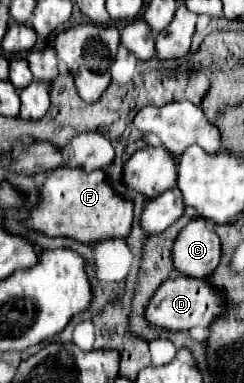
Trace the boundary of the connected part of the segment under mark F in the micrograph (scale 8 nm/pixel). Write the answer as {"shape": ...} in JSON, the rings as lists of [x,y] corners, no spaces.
{"shape":[[[60,167],[50,173],[42,185],[42,199],[32,211],[28,227],[50,237],[72,237],[82,243],[100,243],[104,239],[126,239],[132,231],[134,201],[122,197],[102,169],[82,171]]]}

